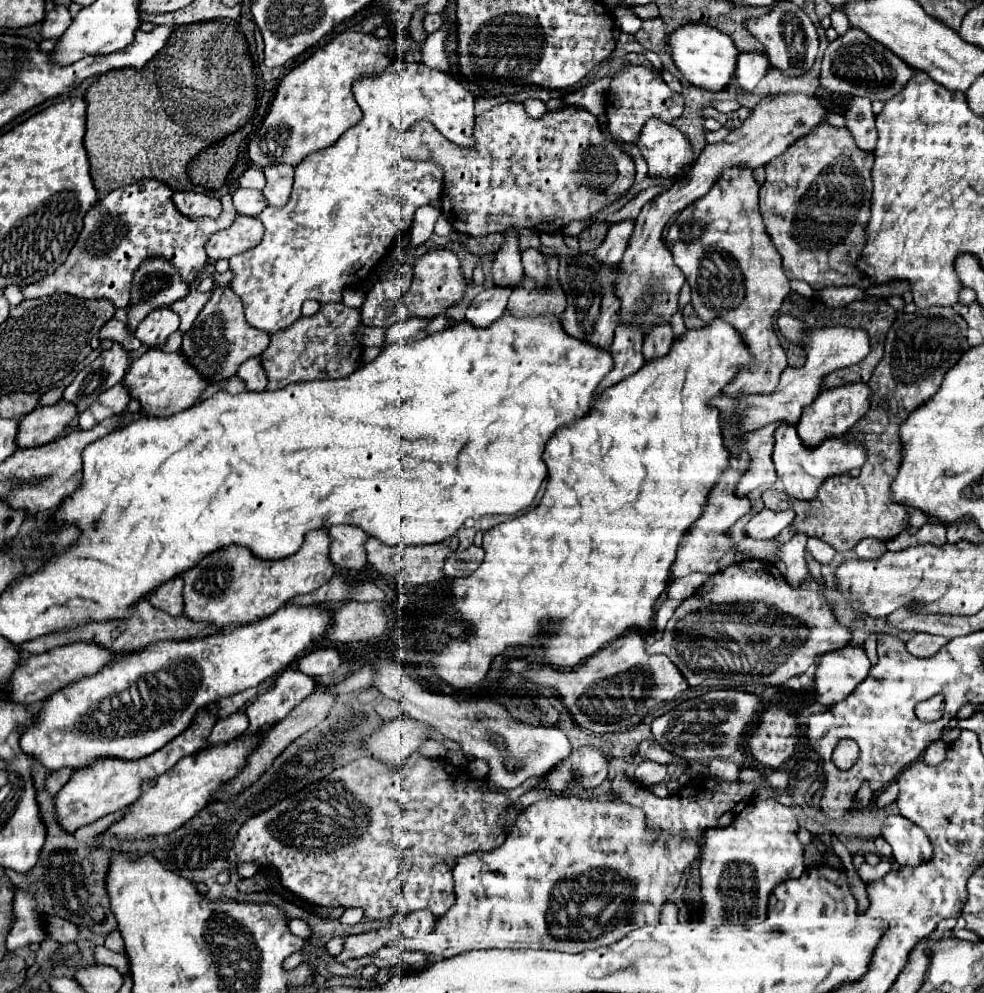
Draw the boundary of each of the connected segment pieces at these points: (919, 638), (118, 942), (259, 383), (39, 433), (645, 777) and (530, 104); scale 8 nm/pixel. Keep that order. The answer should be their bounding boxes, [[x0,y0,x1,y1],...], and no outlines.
[[907,632,949,658],[105,930,125,952],[237,358,267,392],[15,400,77,448],[635,766,667,786],[523,98,547,120]]

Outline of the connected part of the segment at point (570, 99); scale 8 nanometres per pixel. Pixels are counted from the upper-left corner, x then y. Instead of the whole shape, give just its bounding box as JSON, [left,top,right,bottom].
[563,76,611,116]

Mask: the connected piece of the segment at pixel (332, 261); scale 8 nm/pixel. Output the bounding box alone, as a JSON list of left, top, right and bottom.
[229,58,475,334]

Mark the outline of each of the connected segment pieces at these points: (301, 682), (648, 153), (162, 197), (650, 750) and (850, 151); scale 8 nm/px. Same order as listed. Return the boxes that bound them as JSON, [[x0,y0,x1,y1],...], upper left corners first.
[[242,670,315,736],[637,118,695,178],[23,180,237,308],[637,740,679,764],[759,124,873,290]]

